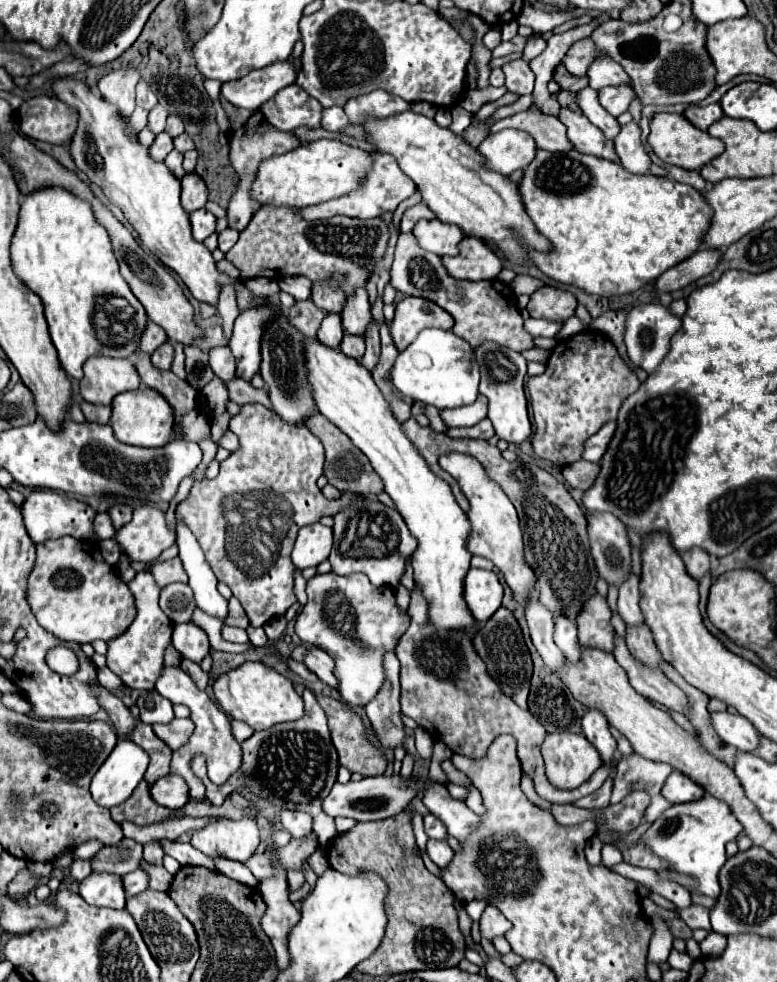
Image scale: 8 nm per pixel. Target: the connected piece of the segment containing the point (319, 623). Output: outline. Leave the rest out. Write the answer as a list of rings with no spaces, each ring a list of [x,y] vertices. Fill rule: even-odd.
[[[335,572],[329,574],[315,574],[311,580],[307,580],[307,596],[309,602],[301,610],[301,614],[295,620],[295,632],[303,642],[309,642],[313,646],[319,646],[335,660],[335,678],[337,678],[337,692],[341,700],[349,708],[367,706],[373,696],[377,696],[377,690],[385,682],[385,666],[383,666],[383,654],[387,650],[395,650],[399,638],[409,628],[409,614],[397,606],[393,588],[377,588],[369,582],[365,574],[351,574],[351,576],[339,576]],[[357,626],[363,626],[363,640],[357,636]]]

